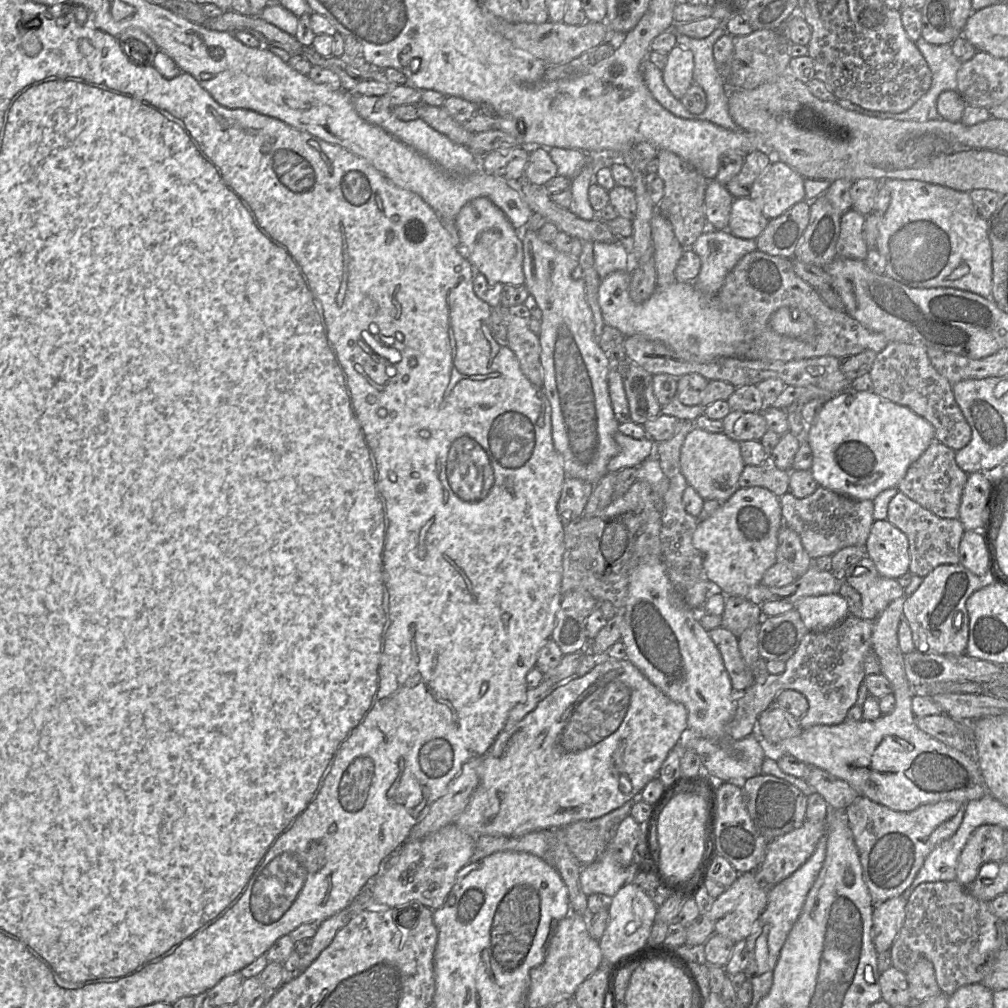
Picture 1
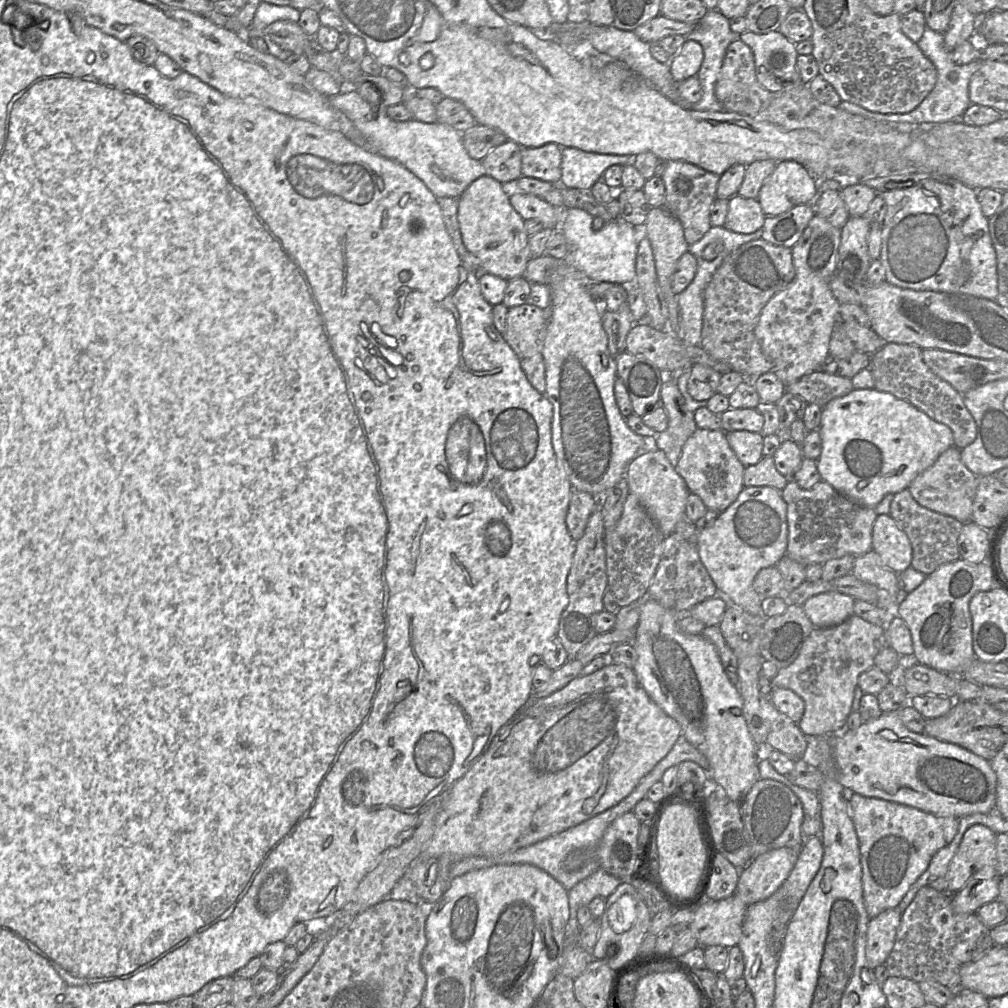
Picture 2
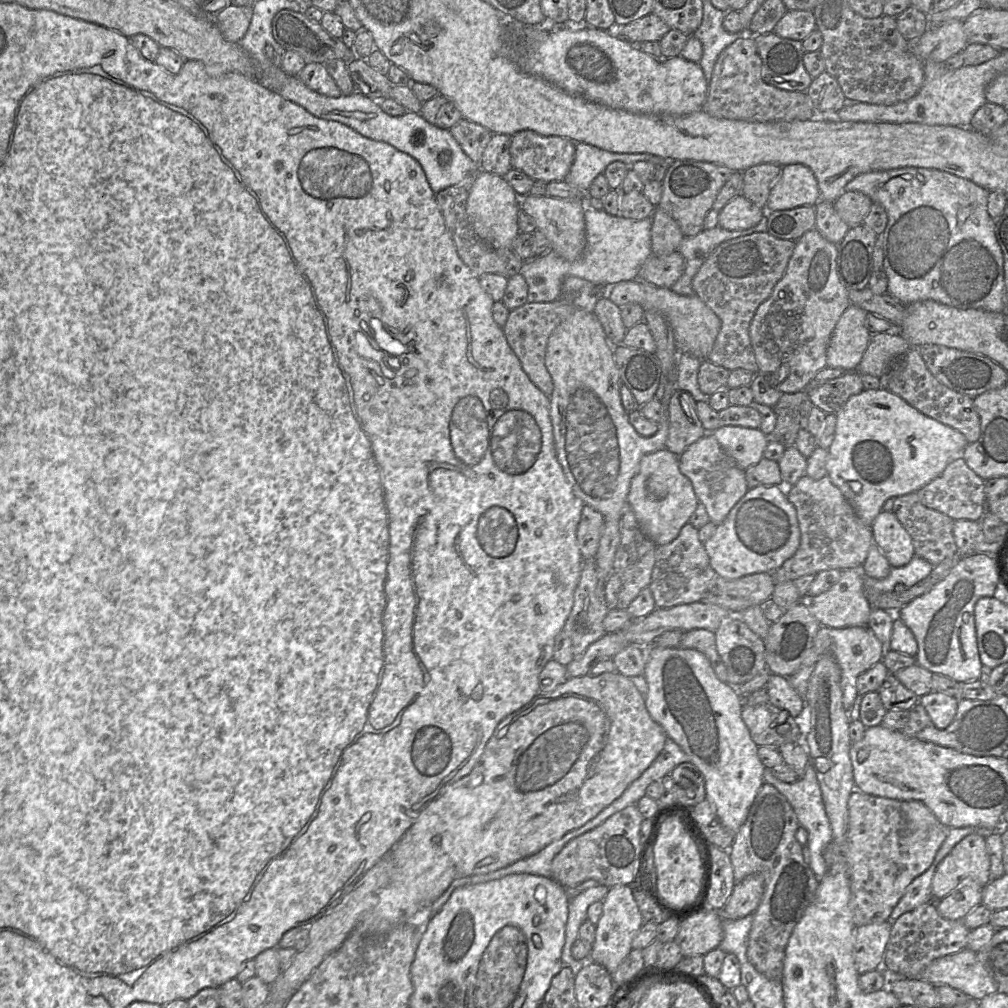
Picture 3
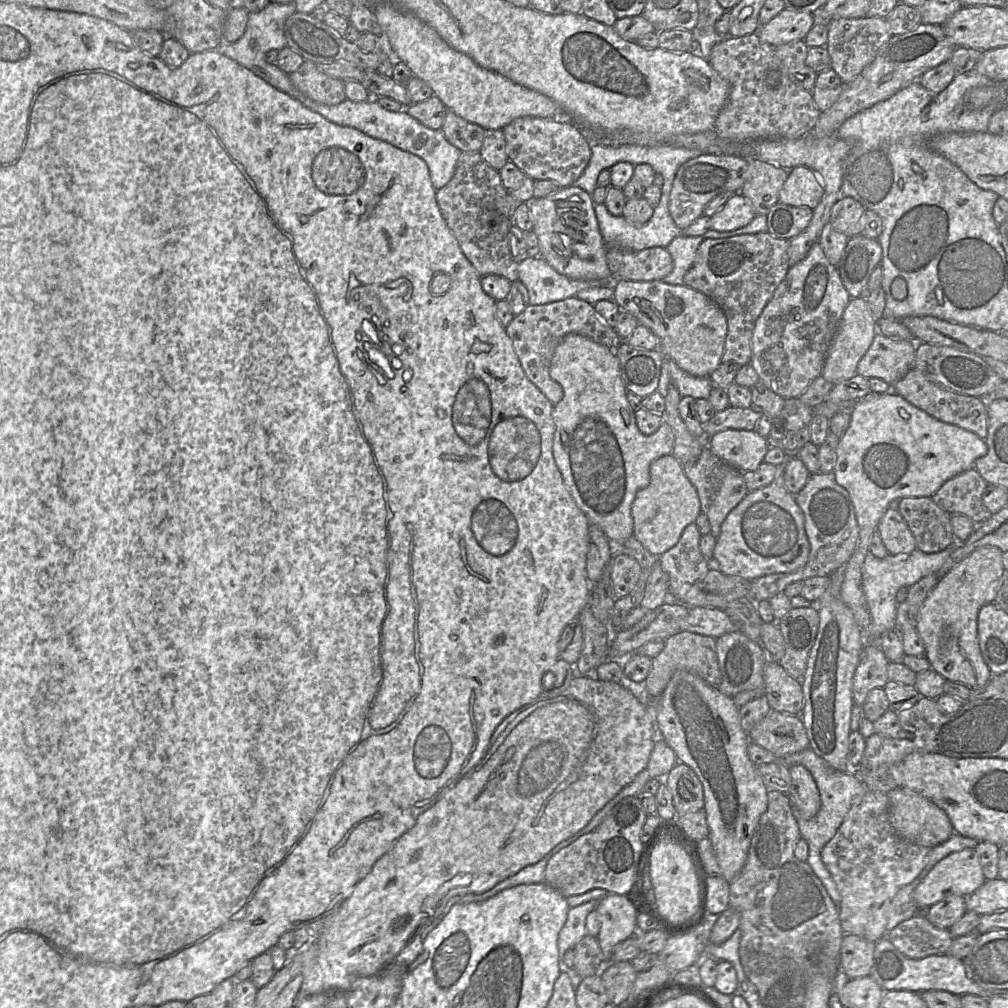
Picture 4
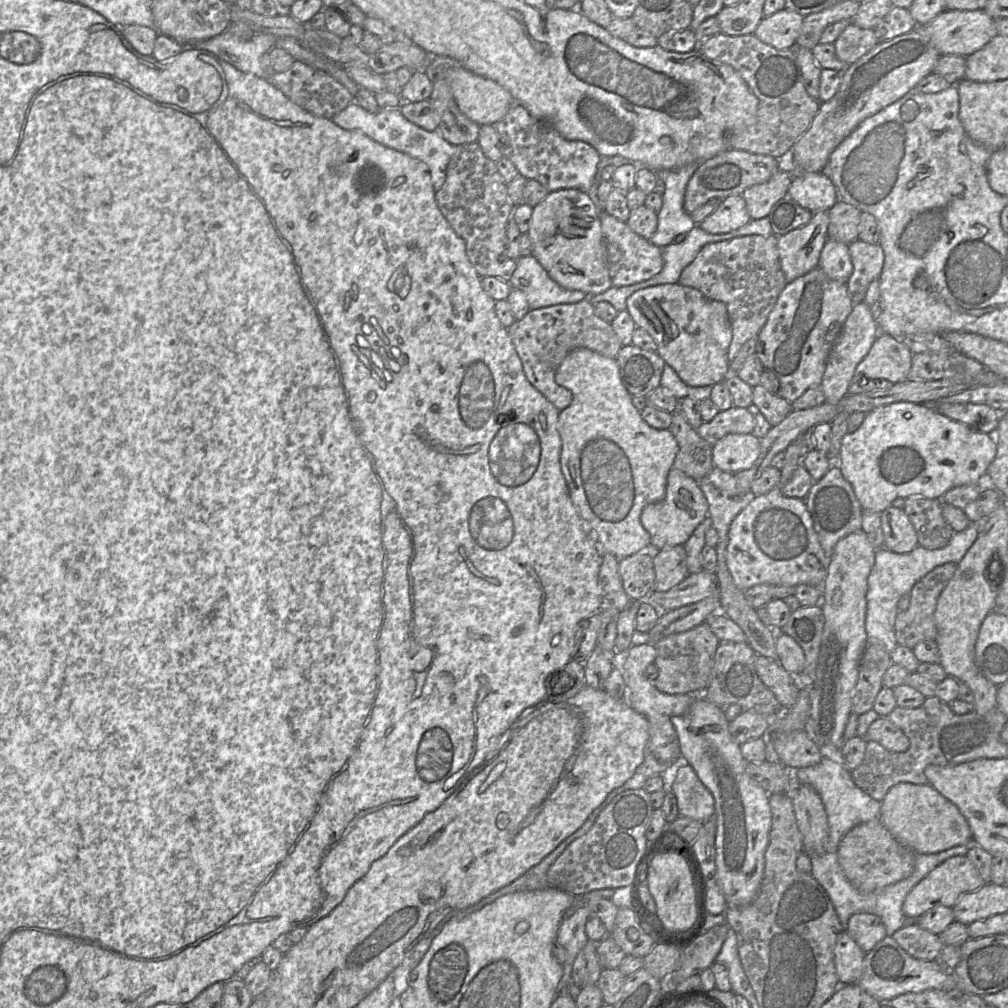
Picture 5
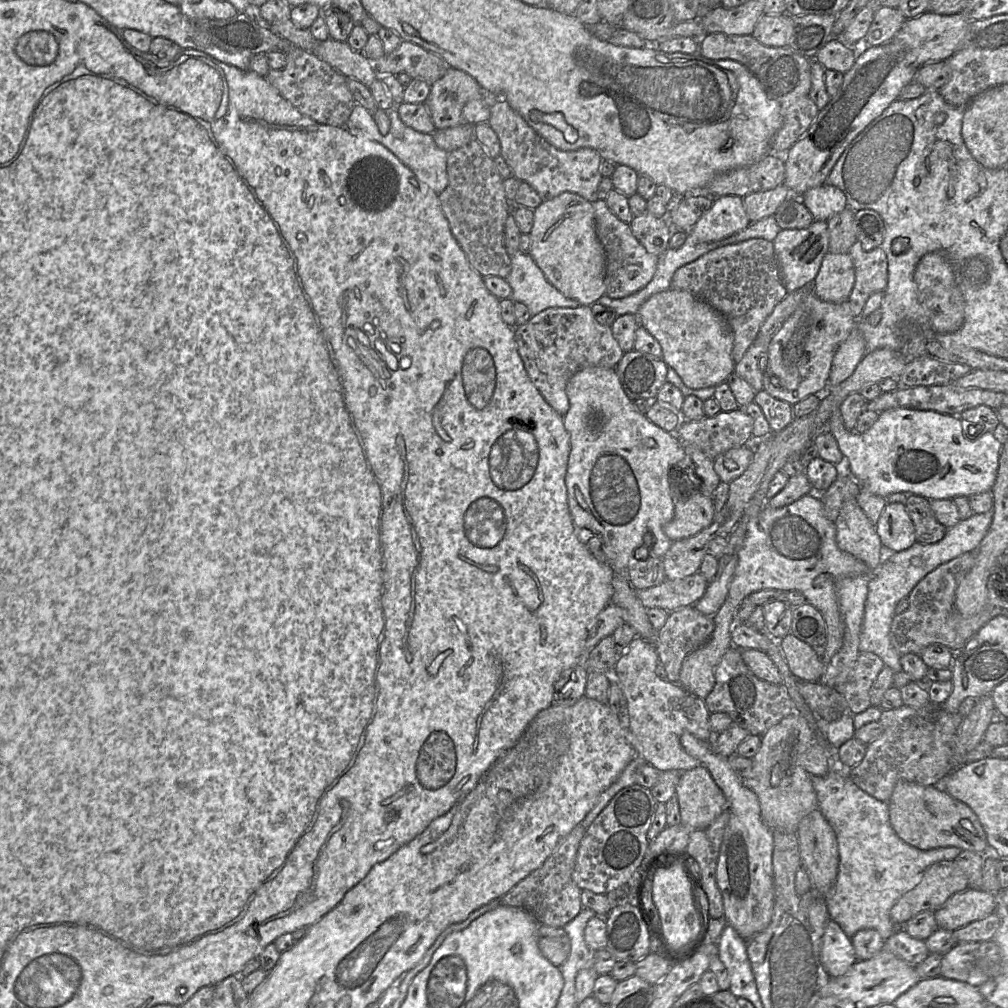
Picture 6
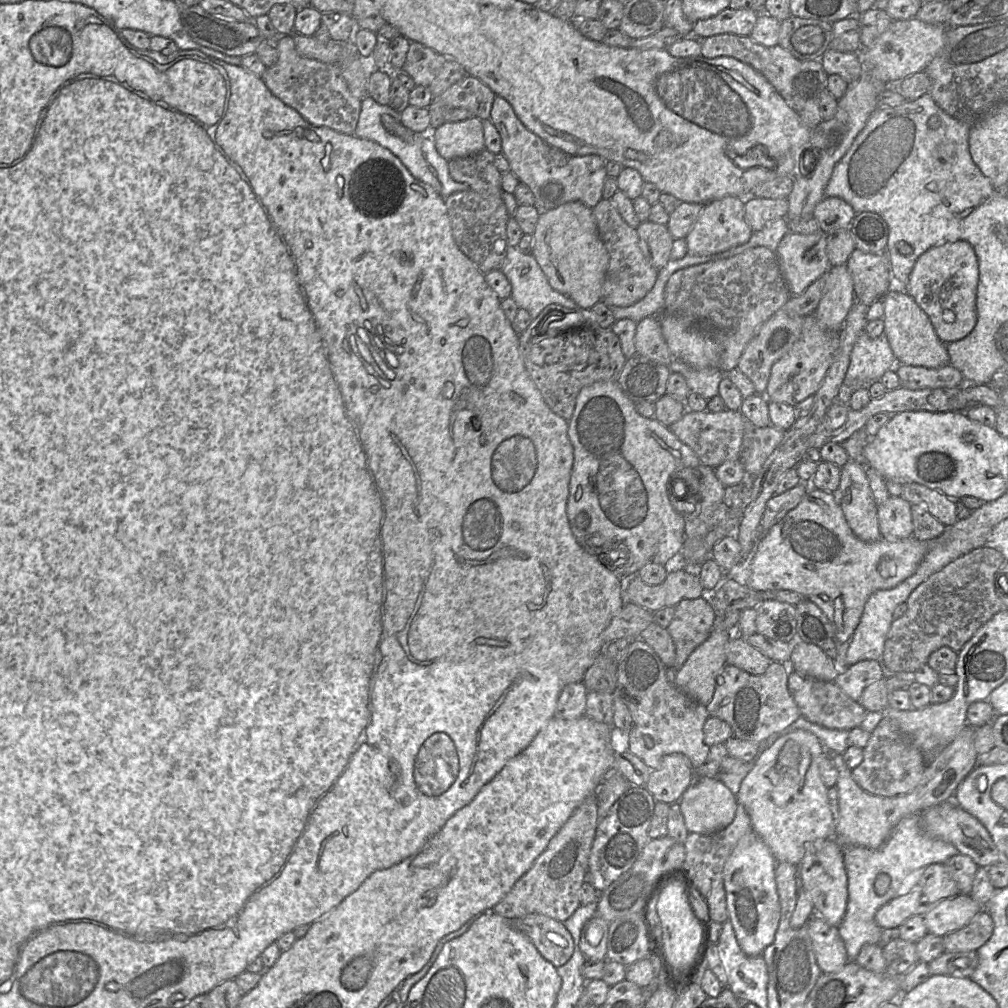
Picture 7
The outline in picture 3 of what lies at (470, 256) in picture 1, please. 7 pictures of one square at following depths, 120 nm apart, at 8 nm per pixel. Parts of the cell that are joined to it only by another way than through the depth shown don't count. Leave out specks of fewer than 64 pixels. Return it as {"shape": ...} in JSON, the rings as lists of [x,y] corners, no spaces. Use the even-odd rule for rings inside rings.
{"shape":[[[480,170],[466,205],[468,217],[477,235],[494,248],[512,248],[513,241],[520,232],[520,199],[503,177]]]}

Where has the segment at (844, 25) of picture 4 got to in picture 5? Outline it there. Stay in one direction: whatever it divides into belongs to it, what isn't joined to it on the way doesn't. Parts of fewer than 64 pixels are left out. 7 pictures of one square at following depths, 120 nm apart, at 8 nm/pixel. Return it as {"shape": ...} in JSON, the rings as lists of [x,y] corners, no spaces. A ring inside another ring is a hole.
{"shape":[[[850,23],[834,42],[836,56],[847,66],[857,61],[879,43],[873,29],[862,29]]]}

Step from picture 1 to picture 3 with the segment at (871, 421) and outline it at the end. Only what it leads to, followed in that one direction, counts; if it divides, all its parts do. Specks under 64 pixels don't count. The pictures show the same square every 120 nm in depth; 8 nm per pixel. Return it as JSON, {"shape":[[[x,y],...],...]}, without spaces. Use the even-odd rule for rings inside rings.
{"shape":[[[884,388],[864,389],[851,396],[836,418],[835,436],[828,448],[827,476],[868,526],[886,500],[918,491],[951,461],[962,457],[969,444],[960,431],[921,413]]]}

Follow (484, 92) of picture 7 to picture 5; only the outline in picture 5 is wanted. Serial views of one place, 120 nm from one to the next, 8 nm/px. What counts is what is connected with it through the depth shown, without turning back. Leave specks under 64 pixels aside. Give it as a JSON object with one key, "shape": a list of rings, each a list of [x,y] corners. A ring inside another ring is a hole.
{"shape":[[[445,79],[433,80],[430,100],[440,115],[438,132],[446,141],[455,146],[478,141],[480,126],[459,110]]]}

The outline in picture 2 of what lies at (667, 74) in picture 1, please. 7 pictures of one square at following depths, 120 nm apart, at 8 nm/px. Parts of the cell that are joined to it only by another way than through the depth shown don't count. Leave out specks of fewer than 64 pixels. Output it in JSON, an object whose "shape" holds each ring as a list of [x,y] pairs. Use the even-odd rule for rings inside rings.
{"shape":[[[685,40],[679,52],[668,62],[675,83],[697,75],[703,62],[703,48],[693,40]]]}

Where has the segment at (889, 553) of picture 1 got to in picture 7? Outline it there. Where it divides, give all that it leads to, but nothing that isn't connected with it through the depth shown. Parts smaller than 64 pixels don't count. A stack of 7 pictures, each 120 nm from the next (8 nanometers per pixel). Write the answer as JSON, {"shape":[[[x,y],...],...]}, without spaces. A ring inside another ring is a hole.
{"shape":[[[889,496],[884,503],[878,505],[878,525],[883,539],[896,542],[913,536],[911,506],[902,496]]]}

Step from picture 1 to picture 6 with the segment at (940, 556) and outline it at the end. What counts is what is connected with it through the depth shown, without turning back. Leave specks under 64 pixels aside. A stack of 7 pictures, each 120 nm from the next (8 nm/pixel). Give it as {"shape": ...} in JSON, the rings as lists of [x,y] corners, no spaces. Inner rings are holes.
{"shape":[[[908,494],[905,505],[915,527],[916,542],[931,544],[944,538],[948,529],[936,519],[930,499]]]}

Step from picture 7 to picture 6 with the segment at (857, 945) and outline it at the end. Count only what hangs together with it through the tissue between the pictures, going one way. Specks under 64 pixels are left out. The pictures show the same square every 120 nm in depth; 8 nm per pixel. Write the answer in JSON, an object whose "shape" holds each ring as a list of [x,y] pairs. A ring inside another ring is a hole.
{"shape":[[[833,766],[823,777],[811,776],[811,782],[817,795],[819,810],[834,830],[838,843],[838,875],[834,885],[824,894],[830,919],[834,920],[849,938],[859,930],[873,929],[886,941],[895,931],[896,925],[890,917],[895,903],[921,882],[925,871],[931,865],[940,861],[953,861],[961,850],[942,847],[923,851],[905,843],[891,826],[888,803],[879,801],[858,788],[850,779],[849,770]]]}

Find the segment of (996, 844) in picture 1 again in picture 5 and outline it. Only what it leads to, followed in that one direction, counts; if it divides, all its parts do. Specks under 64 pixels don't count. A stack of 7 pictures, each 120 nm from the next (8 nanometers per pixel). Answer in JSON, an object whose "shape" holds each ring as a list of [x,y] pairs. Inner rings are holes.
{"shape":[[[966,855],[951,857],[911,889],[903,902],[903,913],[907,918],[918,919],[936,906],[953,907],[964,894],[976,891],[984,884],[978,870]]]}

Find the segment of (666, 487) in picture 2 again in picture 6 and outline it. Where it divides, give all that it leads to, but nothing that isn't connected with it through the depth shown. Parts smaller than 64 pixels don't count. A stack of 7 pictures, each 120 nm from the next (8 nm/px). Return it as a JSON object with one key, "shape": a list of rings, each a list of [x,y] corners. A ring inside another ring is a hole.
{"shape":[[[687,486],[680,492],[685,493],[686,499],[674,503],[674,516],[663,528],[672,542],[698,534],[714,520],[713,499],[691,490],[693,488],[695,486]]]}

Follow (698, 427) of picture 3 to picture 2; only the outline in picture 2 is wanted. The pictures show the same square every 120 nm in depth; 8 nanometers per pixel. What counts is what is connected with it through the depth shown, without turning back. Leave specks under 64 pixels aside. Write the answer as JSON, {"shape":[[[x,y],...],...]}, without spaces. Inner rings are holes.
{"shape":[[[666,374],[661,387],[660,399],[668,417],[668,427],[657,433],[652,447],[663,451],[673,467],[676,467],[687,439],[698,428],[691,412],[680,393],[673,374]]]}

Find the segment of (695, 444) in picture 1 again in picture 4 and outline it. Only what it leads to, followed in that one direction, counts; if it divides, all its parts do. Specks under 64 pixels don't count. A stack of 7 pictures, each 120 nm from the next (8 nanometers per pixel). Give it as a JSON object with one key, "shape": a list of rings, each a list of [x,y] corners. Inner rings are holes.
{"shape":[[[707,445],[703,448],[694,464],[683,467],[685,475],[697,490],[701,512],[708,517],[711,534],[717,539],[727,515],[749,492],[743,478],[744,472],[721,460]]]}

